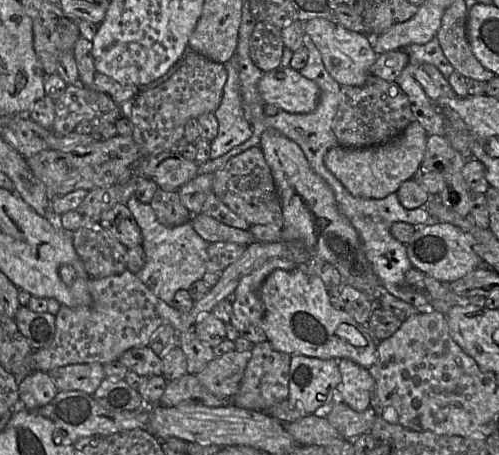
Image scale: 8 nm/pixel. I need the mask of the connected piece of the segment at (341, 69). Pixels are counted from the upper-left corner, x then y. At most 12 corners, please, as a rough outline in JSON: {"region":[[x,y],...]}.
{"region":[[334,19],[305,36],[340,84],[364,86],[378,54],[370,37]]}

